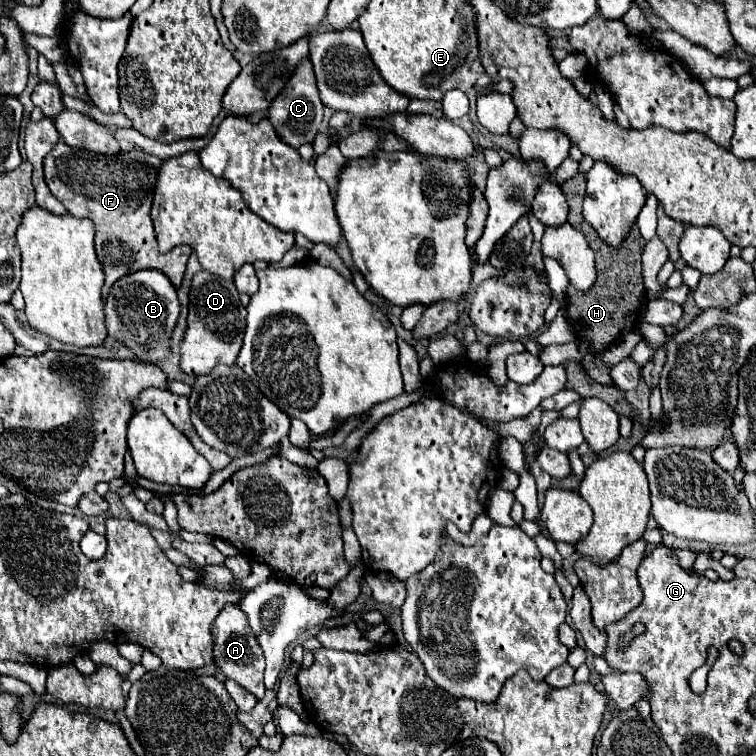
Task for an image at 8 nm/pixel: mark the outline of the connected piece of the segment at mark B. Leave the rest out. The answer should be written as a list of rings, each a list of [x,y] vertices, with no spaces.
[[[139,271],[119,279],[105,303],[105,327],[107,333],[123,343],[143,361],[155,363],[171,355],[171,335],[175,331],[177,319],[181,315],[181,303],[177,299],[177,289],[171,285],[169,277],[159,271]]]

